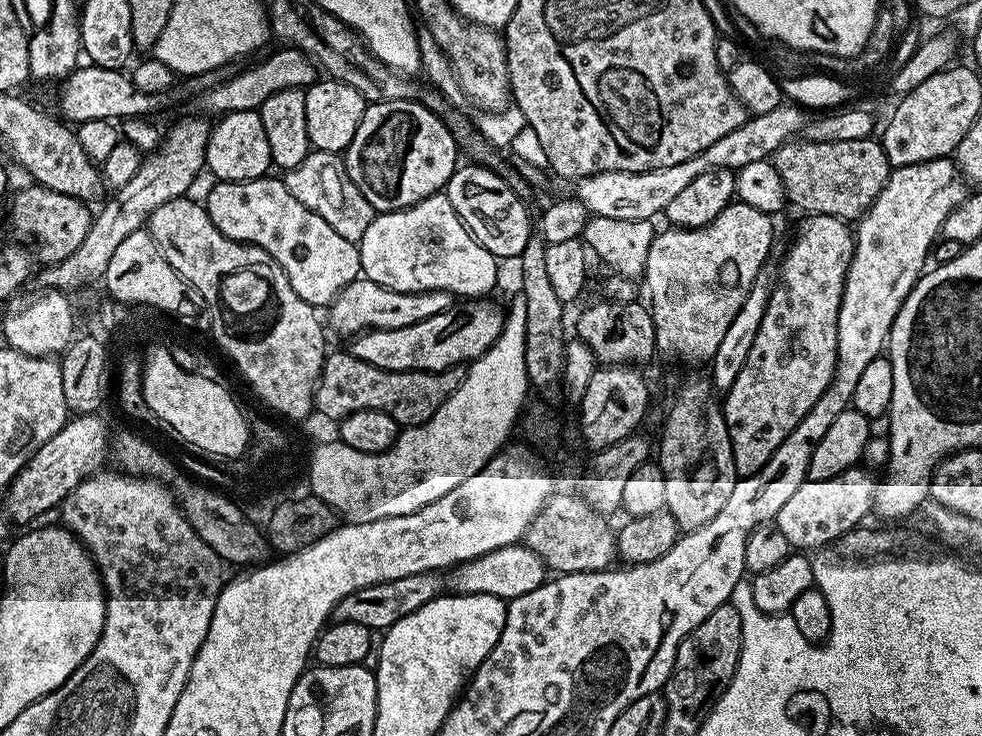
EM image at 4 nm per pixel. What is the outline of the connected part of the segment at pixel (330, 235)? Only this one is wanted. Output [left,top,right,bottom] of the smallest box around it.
[206,179,361,306]

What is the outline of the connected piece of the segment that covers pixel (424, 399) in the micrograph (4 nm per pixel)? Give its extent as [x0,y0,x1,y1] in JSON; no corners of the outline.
[314,351,465,426]

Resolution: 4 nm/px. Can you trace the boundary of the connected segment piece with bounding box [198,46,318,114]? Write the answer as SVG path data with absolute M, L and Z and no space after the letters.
M280 46L277 49L277 52L270 53L265 60L242 69L237 76L232 76L229 80L221 79L212 87L204 89L198 96L201 106L208 112L216 112L215 114L250 112L261 108L266 98L270 98L276 92L287 88L307 90L311 84L316 83L318 68L307 54L297 48L287 46Z

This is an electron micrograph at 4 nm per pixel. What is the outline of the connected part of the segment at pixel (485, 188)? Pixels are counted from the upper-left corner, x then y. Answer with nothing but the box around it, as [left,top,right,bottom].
[446,166,534,258]

